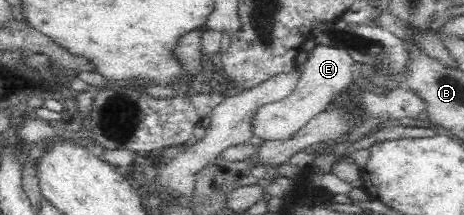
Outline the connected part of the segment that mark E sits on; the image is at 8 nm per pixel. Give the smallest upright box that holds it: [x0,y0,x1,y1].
[250,45,354,141]

